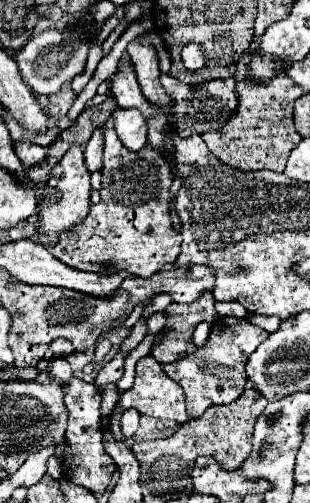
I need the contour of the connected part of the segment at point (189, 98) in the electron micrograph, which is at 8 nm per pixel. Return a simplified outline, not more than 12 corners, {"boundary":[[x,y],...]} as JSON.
{"boundary":[[161,76],[181,138],[221,130],[237,110],[235,80]]}

